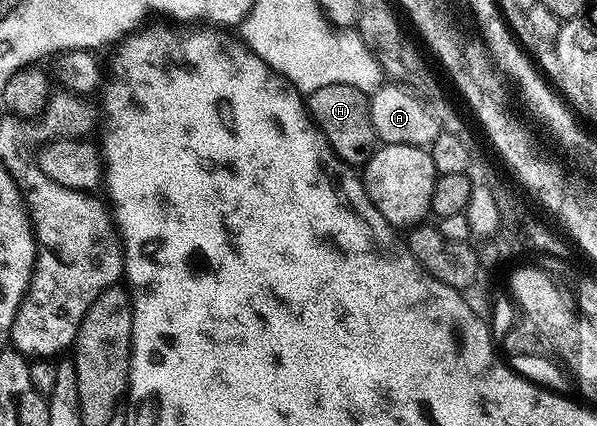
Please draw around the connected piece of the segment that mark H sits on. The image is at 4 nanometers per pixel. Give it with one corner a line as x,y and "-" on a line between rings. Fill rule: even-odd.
327,85
324,89
309,92
304,102
310,118
322,130
328,145
339,159
358,169
374,156
380,140
376,129
372,129
369,95
352,85

